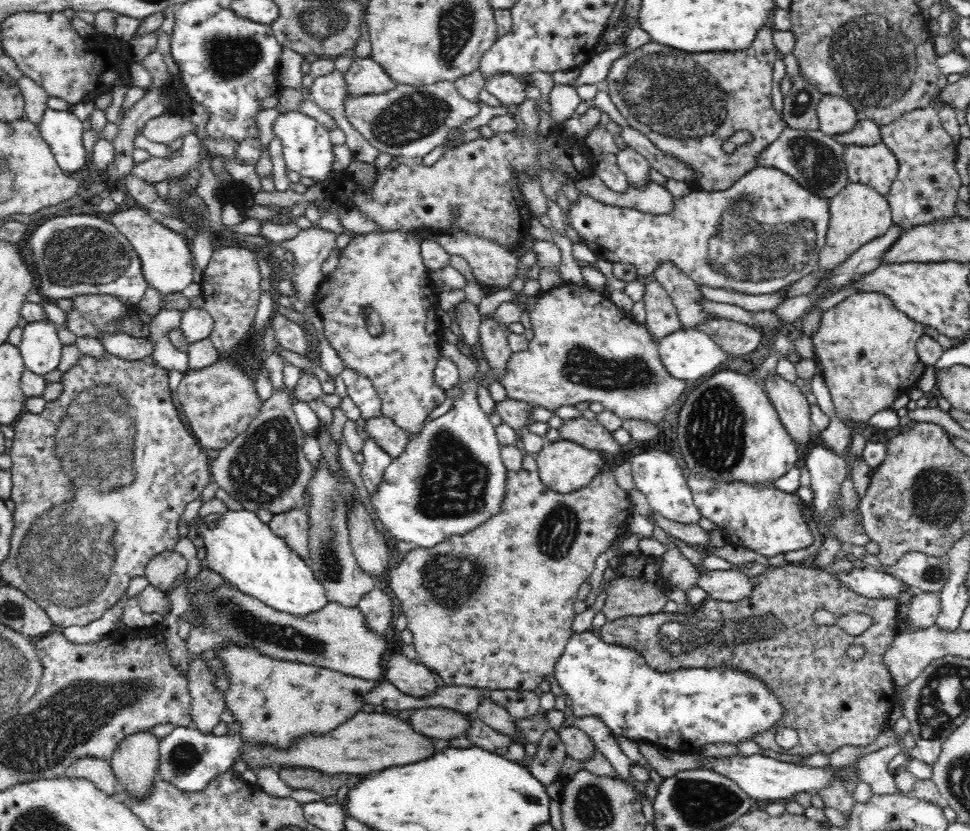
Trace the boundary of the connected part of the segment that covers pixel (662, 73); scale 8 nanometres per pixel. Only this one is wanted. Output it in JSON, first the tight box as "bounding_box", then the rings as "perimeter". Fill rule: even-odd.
{"bounding_box":[606,26,785,192],"perimeter":[[[762,26],[756,32],[752,46],[738,52],[722,50],[692,54],[650,40],[612,62],[606,76],[608,94],[630,127],[646,134],[648,140],[665,154],[675,156],[698,171],[698,186],[694,189],[712,192],[729,190],[740,178],[757,168],[758,154],[768,144],[772,144],[785,127],[779,111],[777,89],[774,87],[776,80],[772,77],[773,64],[778,54],[778,49],[772,41],[772,32],[770,27]],[[740,130],[748,130],[752,134],[752,140],[737,146],[731,154],[726,153],[722,144]]]}

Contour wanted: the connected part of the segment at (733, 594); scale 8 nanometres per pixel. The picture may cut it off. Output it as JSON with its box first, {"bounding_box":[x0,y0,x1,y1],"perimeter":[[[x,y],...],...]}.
{"bounding_box":[696,567,754,602],"perimeter":[[[733,567],[723,571],[707,570],[704,575],[700,573],[696,586],[703,588],[708,598],[738,602],[752,594],[754,581],[750,581],[750,577]]]}

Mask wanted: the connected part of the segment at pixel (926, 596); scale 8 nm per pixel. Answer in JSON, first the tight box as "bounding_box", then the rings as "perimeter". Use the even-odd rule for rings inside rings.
{"bounding_box":[899,592,941,630],"perimeter":[[[920,592],[907,605],[899,605],[899,620],[909,622],[908,630],[920,630],[935,624],[941,609],[937,592]]]}

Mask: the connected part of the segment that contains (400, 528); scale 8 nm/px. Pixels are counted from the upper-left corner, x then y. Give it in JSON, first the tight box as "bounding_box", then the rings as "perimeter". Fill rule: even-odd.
{"bounding_box":[370,359,507,547],"perimeter":[[[483,359],[478,372],[470,380],[458,383],[460,392],[453,397],[453,407],[442,416],[426,422],[420,434],[411,436],[407,448],[386,466],[380,486],[374,494],[370,494],[376,516],[396,540],[404,540],[416,547],[433,547],[444,542],[448,536],[472,532],[500,512],[506,496],[507,469],[500,458],[501,447],[495,426],[477,401],[479,382],[488,370],[488,362]]]}

